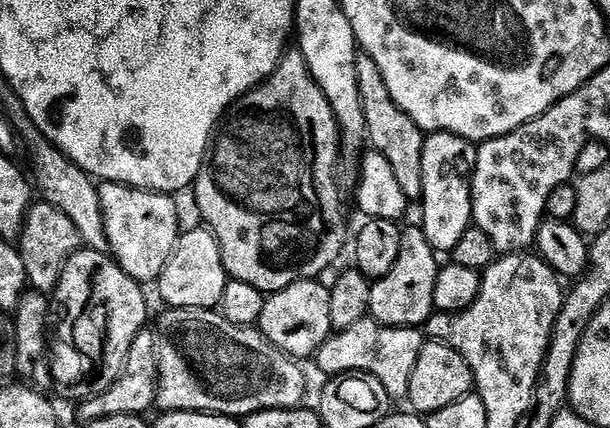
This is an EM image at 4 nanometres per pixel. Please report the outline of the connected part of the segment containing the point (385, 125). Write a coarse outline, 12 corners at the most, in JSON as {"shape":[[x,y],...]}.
{"shape":[[356,56],[367,142],[408,201],[423,200],[426,135],[390,97],[374,57]]}

